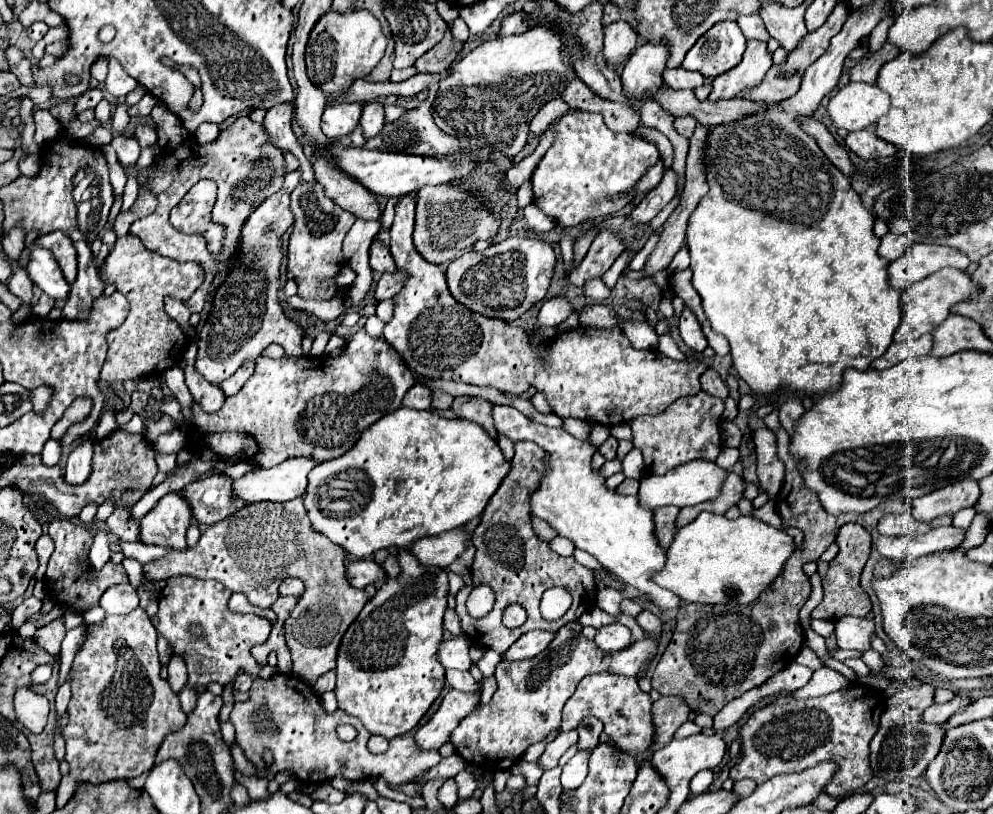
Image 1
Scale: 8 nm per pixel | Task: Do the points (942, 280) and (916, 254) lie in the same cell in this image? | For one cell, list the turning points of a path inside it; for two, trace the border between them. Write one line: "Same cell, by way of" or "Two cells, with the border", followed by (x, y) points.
Two cells, with the border (903, 293), (911, 289), (915, 283), (922, 281), (925, 277), (930, 277), (933, 273), (945, 267), (965, 270)

